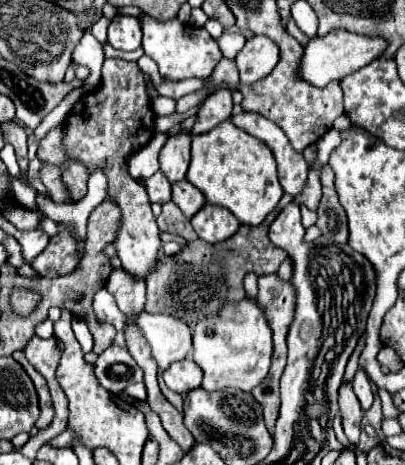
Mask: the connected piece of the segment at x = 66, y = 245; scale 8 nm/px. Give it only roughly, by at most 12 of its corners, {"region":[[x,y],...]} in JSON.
{"region":[[72,227],[58,233],[30,267],[40,277],[74,273],[80,265]]}

